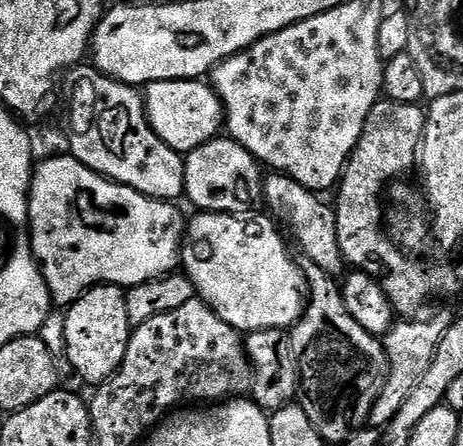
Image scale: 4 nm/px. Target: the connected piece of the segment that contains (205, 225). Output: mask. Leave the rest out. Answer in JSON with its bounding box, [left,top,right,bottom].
[181,212,305,334]

